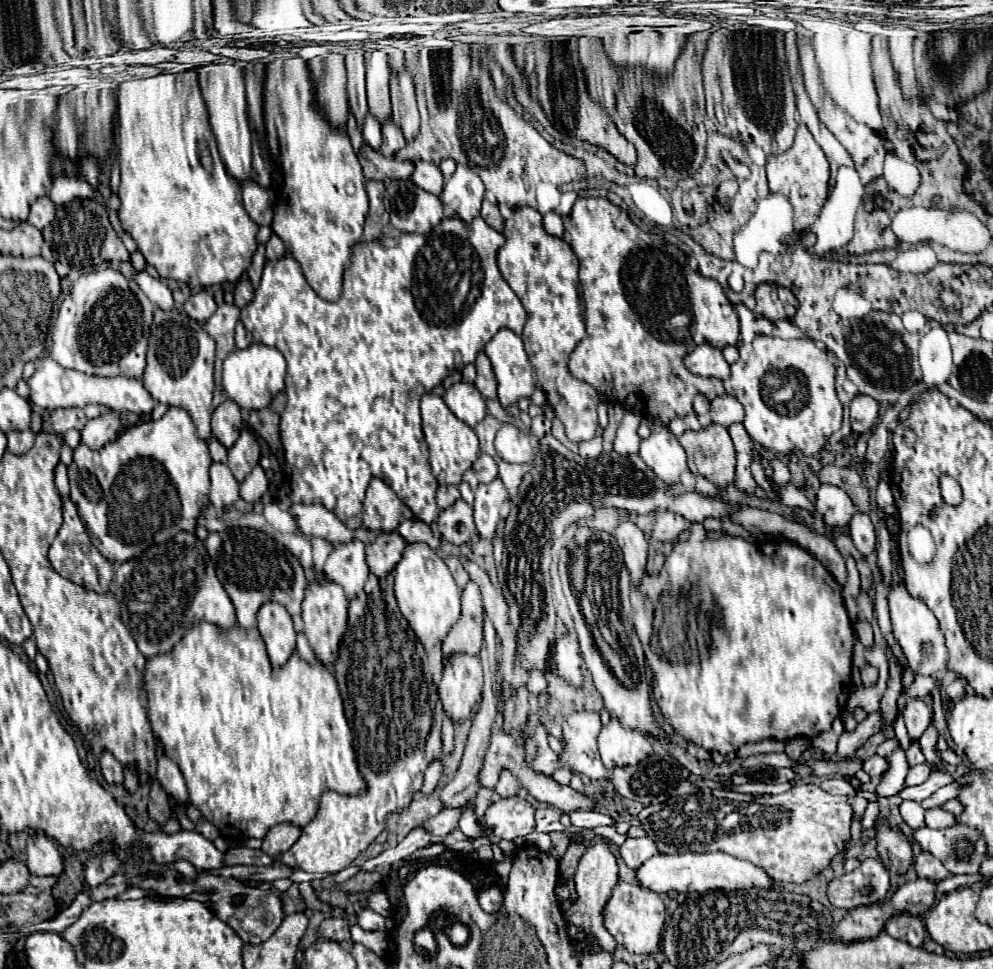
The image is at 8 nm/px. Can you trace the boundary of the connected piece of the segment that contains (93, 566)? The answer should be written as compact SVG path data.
M63 463L57 465L55 483L57 483L57 489L59 489L61 495L63 495L63 527L61 527L61 531L57 533L57 539L53 541L53 547L51 547L51 551L49 551L51 565L53 565L53 569L55 569L61 577L65 577L65 579L69 579L69 581L73 581L73 583L77 583L77 585L81 585L81 587L85 587L85 589L89 589L89 591L95 591L95 593L107 593L109 587L111 587L113 575L115 575L113 563L109 563L109 561L93 547L93 543L91 543L91 539L89 539L89 535L87 535L87 531L85 531L85 525L81 523L81 519L79 519L79 515L77 515L77 507L75 507L73 501L69 499L67 467L65 467Z

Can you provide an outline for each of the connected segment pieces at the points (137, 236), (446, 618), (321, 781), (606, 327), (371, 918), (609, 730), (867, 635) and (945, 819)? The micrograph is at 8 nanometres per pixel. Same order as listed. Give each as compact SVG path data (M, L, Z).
M183 71L177 75L167 75L161 73L157 77L149 77L149 79L137 79L137 81L125 81L119 85L119 165L121 165L121 185L119 185L119 199L121 199L121 207L119 207L119 221L121 227L135 239L139 251L143 253L145 261L149 265L153 265L159 275L163 279L175 279L175 281L183 281L187 285L191 285L193 289L197 287L207 287L207 285L215 285L215 283L225 283L225 281L237 281L251 265L251 259L257 251L257 231L259 225L253 223L253 219L247 215L243 203L241 203L241 181L231 177L219 157L217 145L215 145L215 137L209 125L209 113L205 107L205 101L201 97L199 91L199 83L197 83L197 71Z
M411 543L403 551L403 557L395 567L395 597L403 617L413 627L425 651L437 649L461 615L461 589L455 585L455 579L445 561L425 543Z
M199 621L187 631L187 635L181 639L181 643L175 645L175 649L171 653L157 655L147 661L145 683L147 683L147 695L149 695L149 721L151 721L153 733L163 743L165 755L179 765L179 769L187 781L187 787L189 787L189 801L201 811L201 815L207 821L211 821L219 829L219 833L225 839L237 839L237 841L245 841L249 837L263 839L273 825L285 823L285 821L305 827L315 817L317 807L319 807L319 797L323 791L333 789L337 793L355 795L365 789L365 781L361 779L361 775L357 771L353 737L351 737L347 719L343 715L343 703L341 703L341 697L337 691L337 681L335 681L334 675L331 675L321 663L309 665L297 653L289 659L289 663L284 665L279 673L273 673L265 643L257 629L241 629L239 625L235 625L233 629L221 629L213 623Z
M603 197L575 201L563 241L571 245L581 263L579 279L585 299L587 327L585 339L581 339L571 353L571 375L593 385L603 399L609 399L609 403L619 403L641 415L657 415L663 423L669 423L673 415L691 413L691 401L697 393L703 393L707 399L726 393L721 380L697 377L683 365L683 357L701 343L721 349L725 345L737 345L739 341L739 319L735 307L729 303L723 287L715 279L707 279L693 271L685 253L677 245L667 243L661 235L645 233L621 207Z
M365 909L359 915L359 927L365 931L383 931L385 933L385 917L371 909Z
M609 721L597 737L603 765L611 771L617 765L635 765L653 753L651 741L635 731L625 729L619 721Z
M857 621L855 623L855 629L857 629L857 635L859 635L861 645L873 645L873 631L871 631L871 625L869 623Z
M935 807L935 809L927 809L925 811L925 823L931 827L931 829L943 829L943 827L951 827L955 825L955 815L941 809L941 807Z

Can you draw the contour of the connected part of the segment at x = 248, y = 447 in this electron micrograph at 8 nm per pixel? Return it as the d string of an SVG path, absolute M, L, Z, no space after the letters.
M245 427L237 443L231 449L227 449L227 455L229 455L227 465L237 481L243 481L251 473L251 469L259 463L259 453L261 449L259 449L255 433Z

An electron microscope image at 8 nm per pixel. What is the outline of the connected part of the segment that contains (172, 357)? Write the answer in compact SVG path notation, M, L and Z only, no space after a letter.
M155 307L153 325L149 329L147 367L143 373L143 385L151 397L169 407L183 407L195 425L201 441L211 439L211 399L213 399L213 359L215 341L203 329L203 325L191 319L185 311L163 311Z

